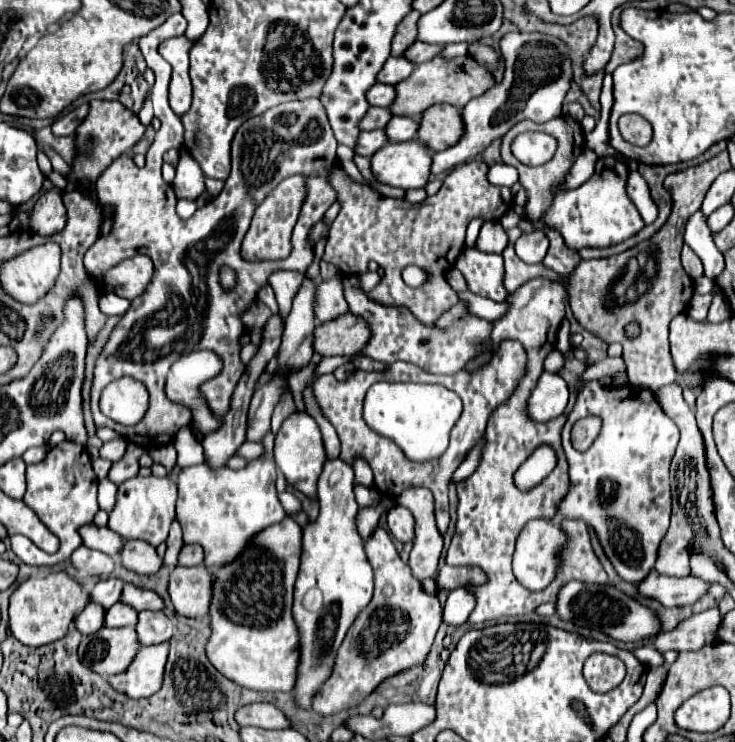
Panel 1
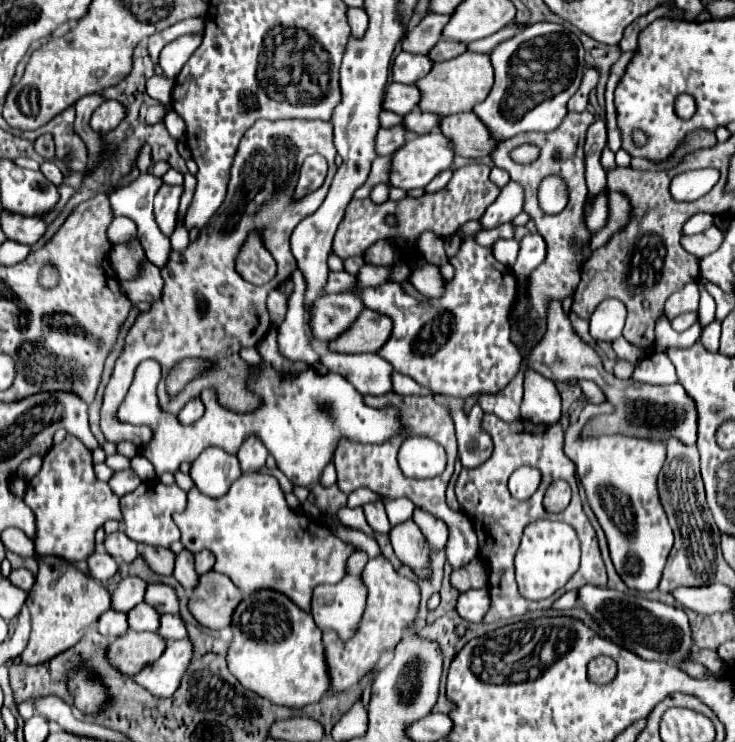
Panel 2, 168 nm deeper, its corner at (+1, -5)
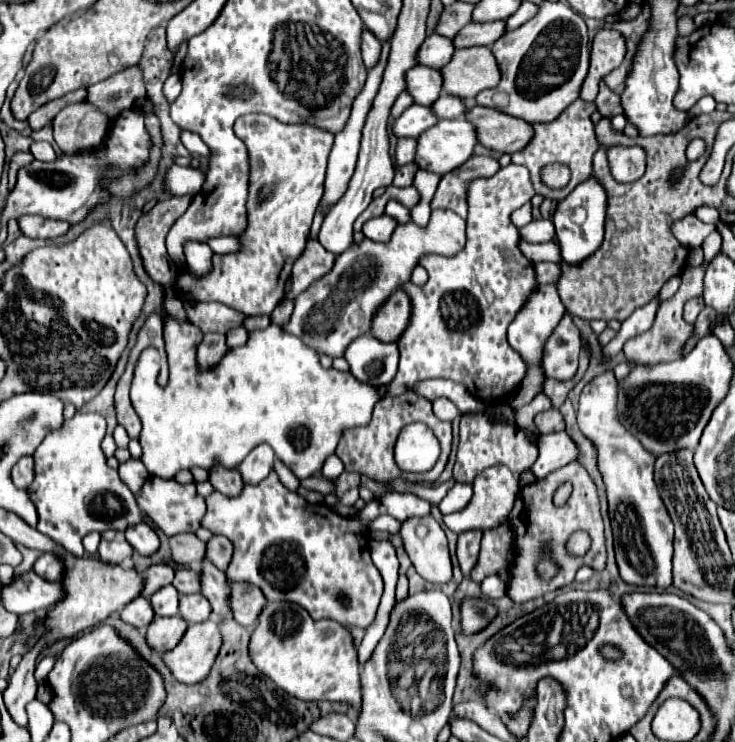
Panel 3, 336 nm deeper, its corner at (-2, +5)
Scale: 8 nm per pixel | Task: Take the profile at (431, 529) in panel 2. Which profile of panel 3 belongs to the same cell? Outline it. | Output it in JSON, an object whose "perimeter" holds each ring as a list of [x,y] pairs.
{"perimeter":[[[507,466],[483,470],[475,478],[473,484],[475,484],[475,494],[473,494],[473,500],[467,504],[467,508],[463,508],[461,512],[453,512],[453,514],[443,516],[443,524],[449,530],[453,530],[455,534],[461,534],[465,530],[487,530],[487,528],[503,524],[509,510],[513,508],[517,492],[519,492],[519,482],[517,482],[515,474],[511,470],[507,470]]]}

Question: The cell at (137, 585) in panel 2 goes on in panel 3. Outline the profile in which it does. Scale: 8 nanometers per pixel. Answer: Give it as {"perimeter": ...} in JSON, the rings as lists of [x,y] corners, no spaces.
{"perimeter":[[[157,564],[157,566],[149,566],[143,574],[145,582],[143,582],[143,592],[141,596],[151,596],[155,594],[159,588],[171,584],[173,578],[173,568],[165,566],[165,564]]]}

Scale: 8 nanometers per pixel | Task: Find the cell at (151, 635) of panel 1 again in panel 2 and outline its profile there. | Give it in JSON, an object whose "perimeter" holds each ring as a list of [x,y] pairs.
{"perimeter":[[[164,614],[162,620],[160,620],[160,636],[164,636],[166,640],[180,640],[184,636],[188,636],[188,630],[186,630],[186,622],[182,620],[180,614]]]}

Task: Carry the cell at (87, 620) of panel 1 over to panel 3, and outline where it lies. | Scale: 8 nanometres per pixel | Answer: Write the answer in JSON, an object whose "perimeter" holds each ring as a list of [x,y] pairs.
{"perimeter":[[[143,596],[135,598],[135,602],[129,602],[123,610],[119,610],[119,616],[123,622],[127,622],[139,630],[145,630],[149,626],[149,622],[155,618],[149,598],[143,598]]]}

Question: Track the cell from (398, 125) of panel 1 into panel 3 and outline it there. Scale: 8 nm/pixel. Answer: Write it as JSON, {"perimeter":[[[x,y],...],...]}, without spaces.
{"perimeter":[[[441,94],[439,100],[431,106],[433,114],[443,120],[443,118],[459,118],[459,116],[465,116],[467,112],[467,106],[463,104],[461,98],[455,98],[455,96],[449,96],[449,94]]]}

